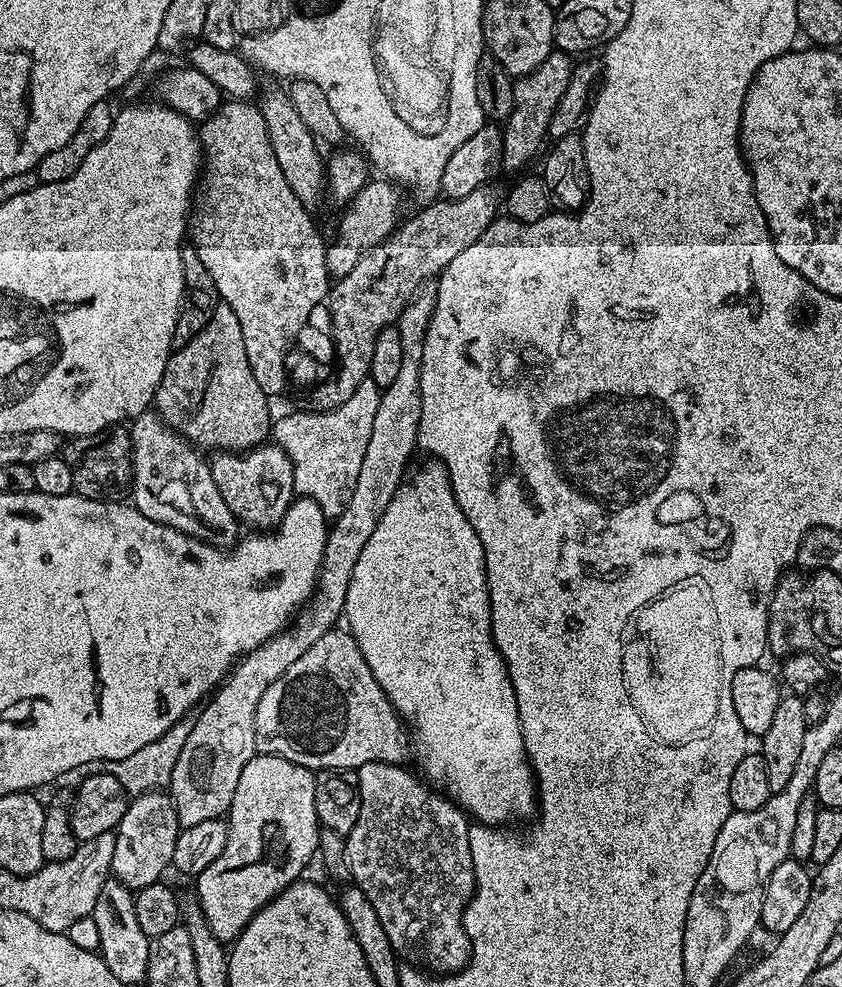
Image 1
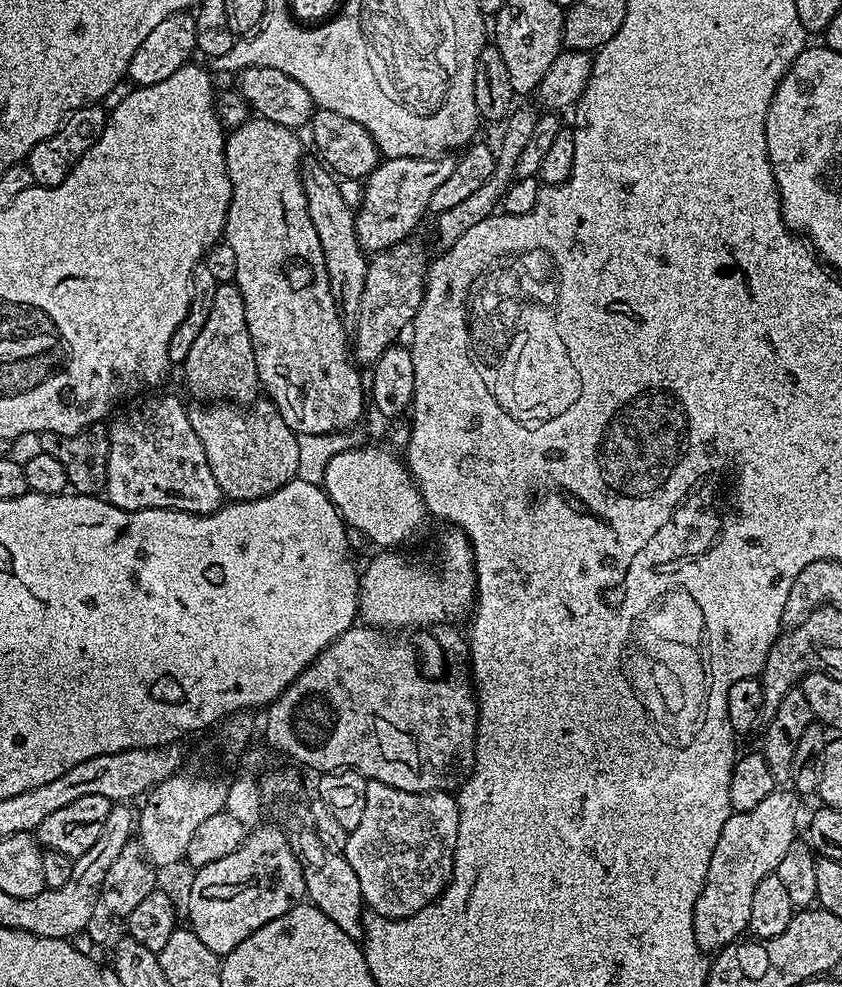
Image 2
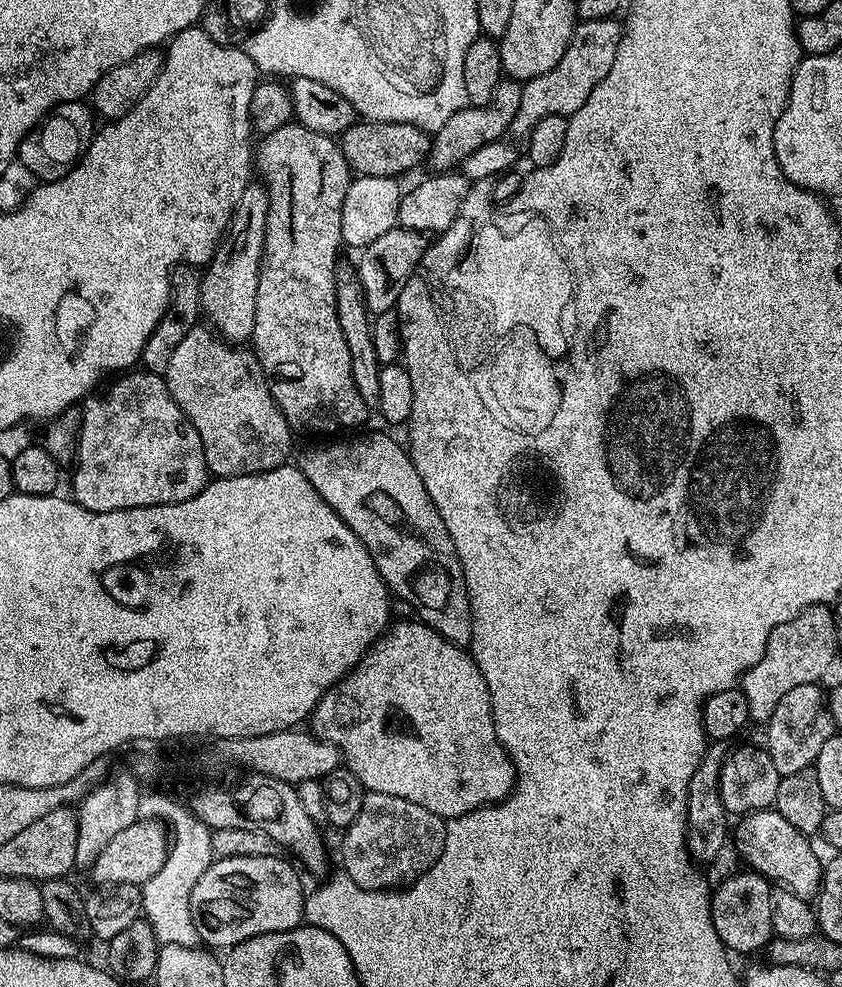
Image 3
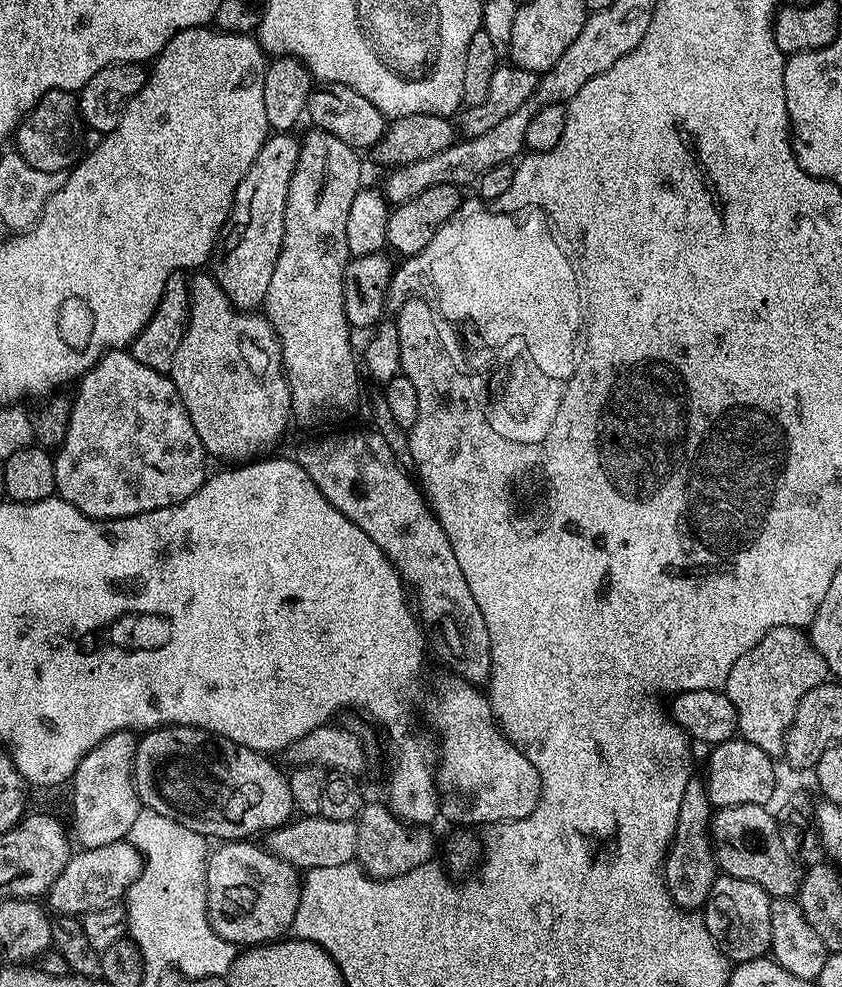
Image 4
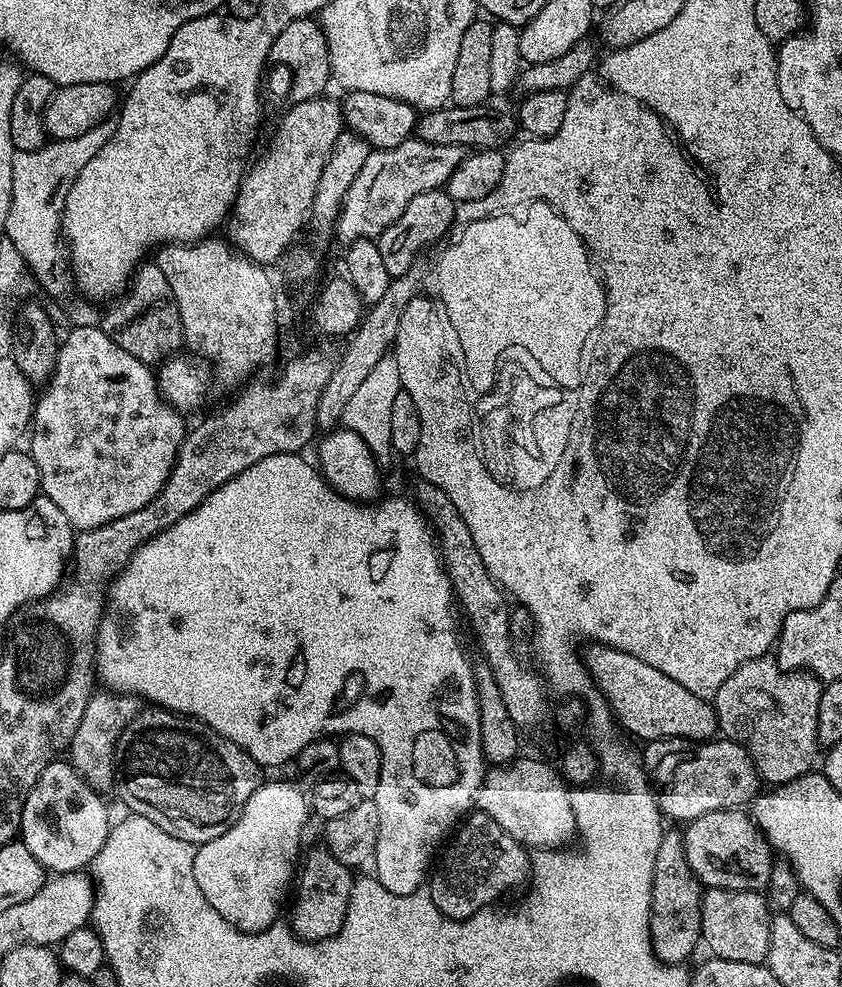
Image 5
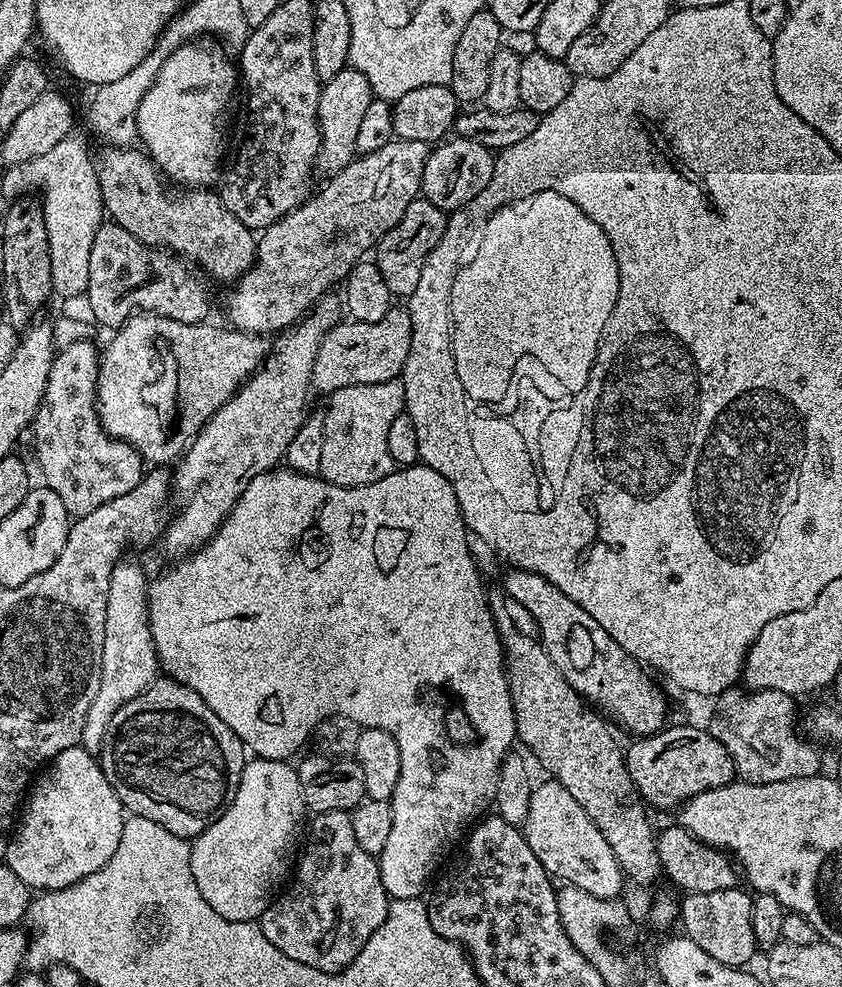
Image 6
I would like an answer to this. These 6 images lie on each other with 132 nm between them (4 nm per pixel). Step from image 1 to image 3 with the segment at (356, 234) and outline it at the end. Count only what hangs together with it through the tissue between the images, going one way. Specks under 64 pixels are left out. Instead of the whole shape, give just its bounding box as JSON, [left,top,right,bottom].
[426,79,521,174]

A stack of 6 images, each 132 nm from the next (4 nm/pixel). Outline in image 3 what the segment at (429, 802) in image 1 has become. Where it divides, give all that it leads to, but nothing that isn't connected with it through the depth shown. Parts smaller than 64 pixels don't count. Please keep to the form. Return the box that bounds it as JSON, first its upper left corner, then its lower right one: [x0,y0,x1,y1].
[343,791,446,893]

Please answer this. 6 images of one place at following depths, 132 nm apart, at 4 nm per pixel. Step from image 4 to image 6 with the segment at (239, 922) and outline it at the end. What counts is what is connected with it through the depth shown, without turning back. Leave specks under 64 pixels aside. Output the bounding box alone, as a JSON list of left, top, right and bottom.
[190,759,306,921]

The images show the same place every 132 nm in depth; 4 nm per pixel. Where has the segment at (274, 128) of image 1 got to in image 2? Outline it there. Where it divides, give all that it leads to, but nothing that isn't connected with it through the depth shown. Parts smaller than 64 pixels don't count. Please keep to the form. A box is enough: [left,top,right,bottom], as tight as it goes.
[301,159,368,318]

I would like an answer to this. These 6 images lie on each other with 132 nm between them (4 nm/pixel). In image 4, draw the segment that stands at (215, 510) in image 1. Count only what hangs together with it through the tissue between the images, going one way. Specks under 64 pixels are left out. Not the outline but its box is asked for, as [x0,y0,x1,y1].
[54,349,206,520]

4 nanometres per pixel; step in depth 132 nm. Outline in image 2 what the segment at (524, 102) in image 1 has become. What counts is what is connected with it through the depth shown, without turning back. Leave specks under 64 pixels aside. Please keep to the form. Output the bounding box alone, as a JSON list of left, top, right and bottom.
[435,107,538,246]

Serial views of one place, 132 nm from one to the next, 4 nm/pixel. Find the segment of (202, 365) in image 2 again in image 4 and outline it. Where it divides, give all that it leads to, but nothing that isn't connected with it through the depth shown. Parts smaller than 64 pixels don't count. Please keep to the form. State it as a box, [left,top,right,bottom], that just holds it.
[210,134,301,310]

